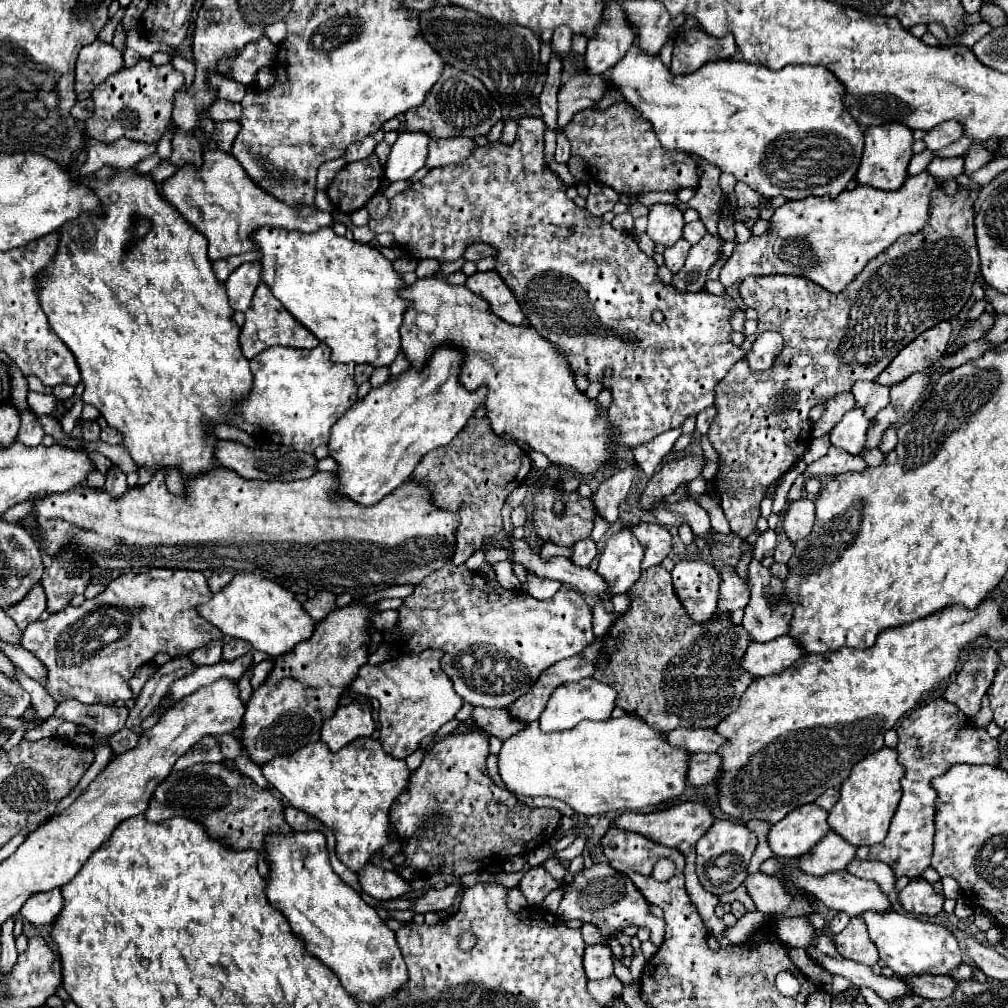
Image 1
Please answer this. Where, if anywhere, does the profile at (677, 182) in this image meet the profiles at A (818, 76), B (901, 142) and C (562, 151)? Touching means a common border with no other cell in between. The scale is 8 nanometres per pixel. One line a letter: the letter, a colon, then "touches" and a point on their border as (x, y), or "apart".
A: touches (656, 133)
B: apart
C: touches (567, 139)

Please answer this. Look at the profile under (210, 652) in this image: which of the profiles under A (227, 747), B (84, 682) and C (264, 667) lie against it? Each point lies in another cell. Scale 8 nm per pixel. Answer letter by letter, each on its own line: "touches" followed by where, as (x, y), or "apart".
A: apart
B: touches (204, 645)
C: apart

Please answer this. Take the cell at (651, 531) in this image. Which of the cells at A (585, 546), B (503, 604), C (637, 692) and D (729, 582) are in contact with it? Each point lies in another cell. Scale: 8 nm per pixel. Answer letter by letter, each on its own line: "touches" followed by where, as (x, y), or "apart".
A: apart
B: apart
C: touches (651, 566)
D: apart

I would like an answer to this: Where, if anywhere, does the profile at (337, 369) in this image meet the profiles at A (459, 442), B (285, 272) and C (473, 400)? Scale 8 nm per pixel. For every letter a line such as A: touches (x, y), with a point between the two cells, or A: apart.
A: apart
B: touches (330, 355)
C: touches (338, 418)

